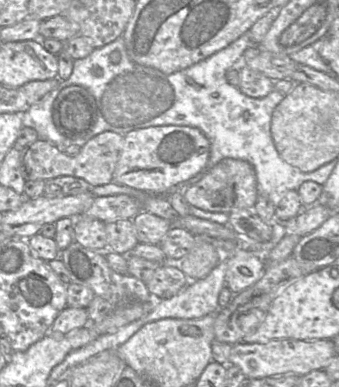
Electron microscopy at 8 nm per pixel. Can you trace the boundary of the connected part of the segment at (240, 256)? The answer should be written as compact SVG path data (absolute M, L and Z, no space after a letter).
M246 250L230 253L226 271L226 287L232 294L238 294L255 284L264 274L265 263Z

